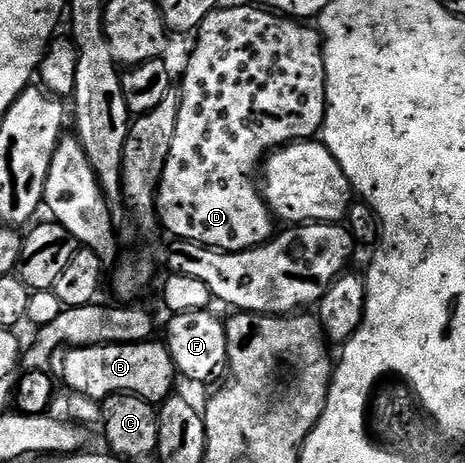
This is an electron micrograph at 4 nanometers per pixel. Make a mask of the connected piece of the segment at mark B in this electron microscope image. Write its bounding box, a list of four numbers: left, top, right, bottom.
[64,342,178,405]

